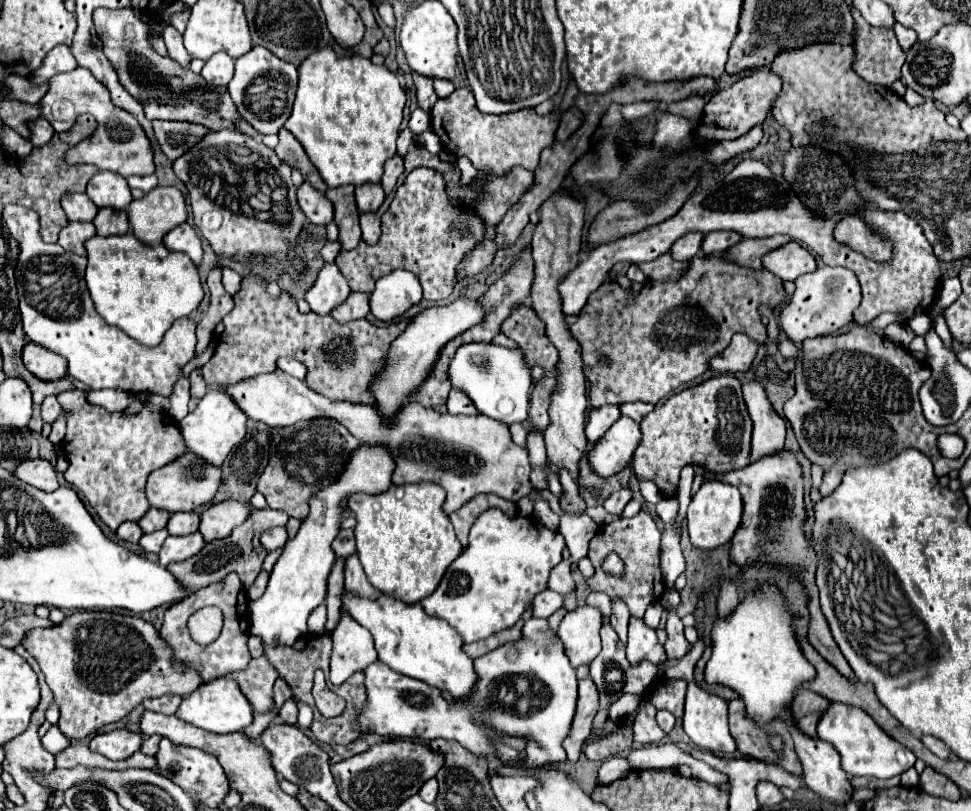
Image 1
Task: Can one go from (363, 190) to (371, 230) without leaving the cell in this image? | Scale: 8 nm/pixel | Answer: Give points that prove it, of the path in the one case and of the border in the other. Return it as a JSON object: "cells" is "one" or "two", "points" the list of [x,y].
{"cells":"two","points":[[359,214],[375,213],[381,207],[381,205],[384,203],[387,197]]}

